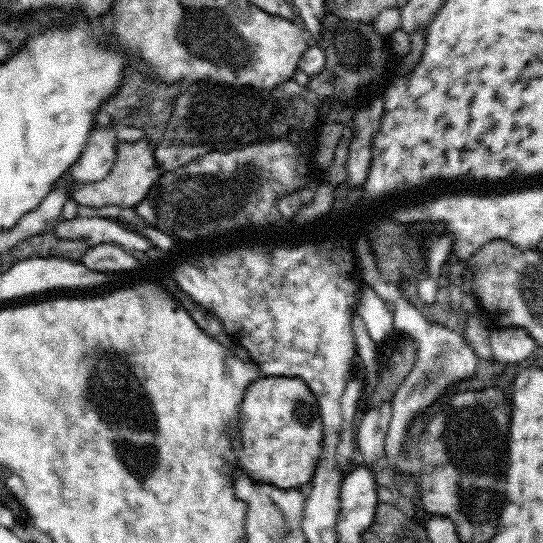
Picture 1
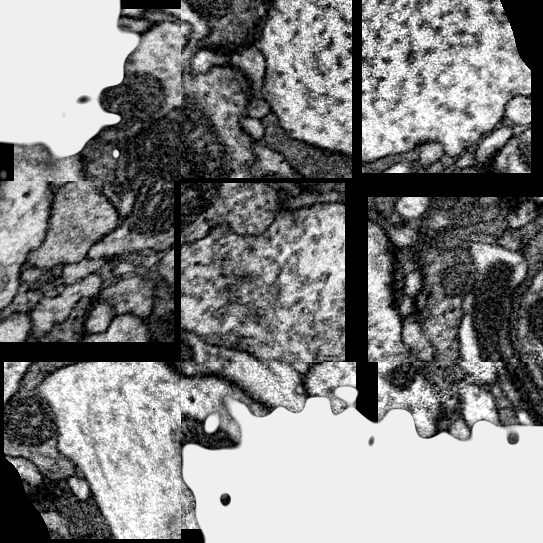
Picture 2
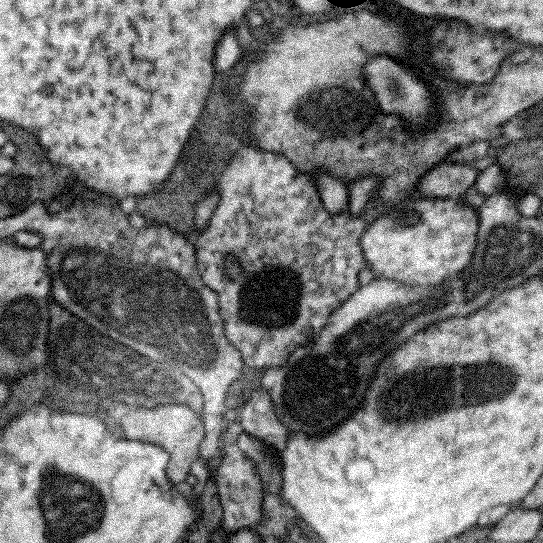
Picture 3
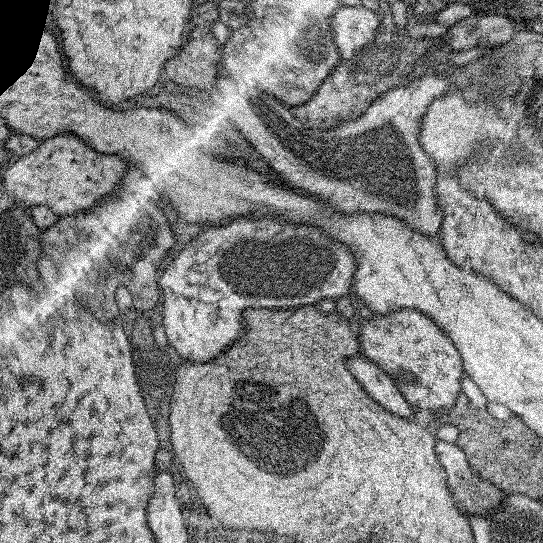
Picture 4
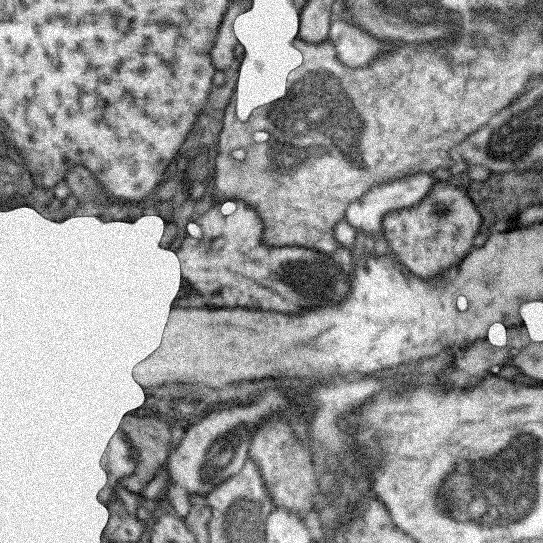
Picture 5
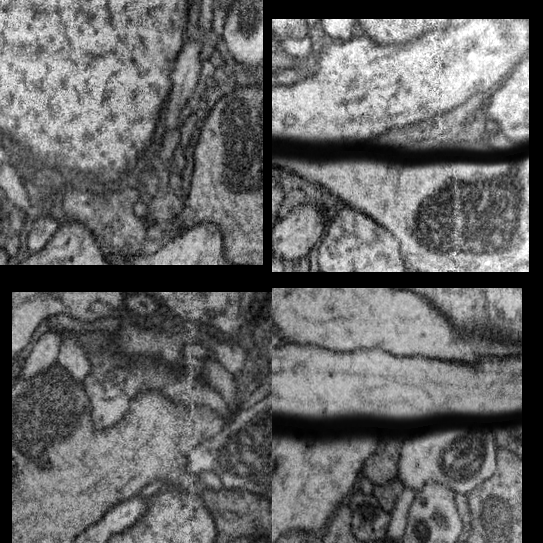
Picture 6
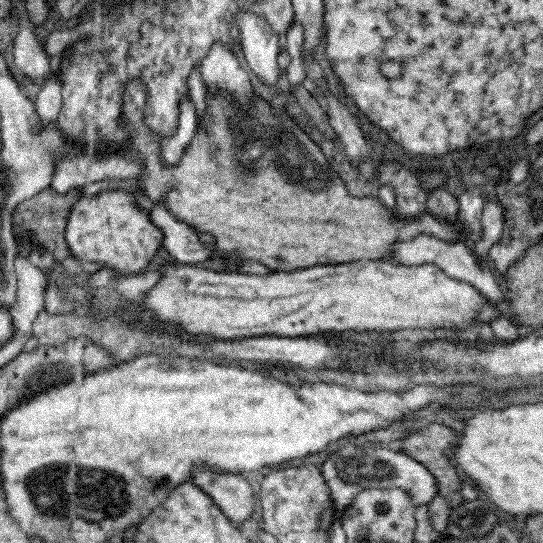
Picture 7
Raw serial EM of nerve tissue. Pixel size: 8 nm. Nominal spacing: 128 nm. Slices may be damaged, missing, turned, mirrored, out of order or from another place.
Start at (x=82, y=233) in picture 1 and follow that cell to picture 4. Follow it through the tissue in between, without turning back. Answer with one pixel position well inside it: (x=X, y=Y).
(x=303, y=52)

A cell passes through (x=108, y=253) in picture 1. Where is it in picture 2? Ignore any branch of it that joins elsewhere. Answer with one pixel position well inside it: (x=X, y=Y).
(x=98, y=319)

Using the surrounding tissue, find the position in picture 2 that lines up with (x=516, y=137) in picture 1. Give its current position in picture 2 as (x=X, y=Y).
(x=390, y=26)

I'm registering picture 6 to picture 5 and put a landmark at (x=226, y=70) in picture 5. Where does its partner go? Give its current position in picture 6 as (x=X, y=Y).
(x=194, y=76)

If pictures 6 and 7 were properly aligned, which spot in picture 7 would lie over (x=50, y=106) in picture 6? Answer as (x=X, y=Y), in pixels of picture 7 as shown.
(x=476, y=99)

